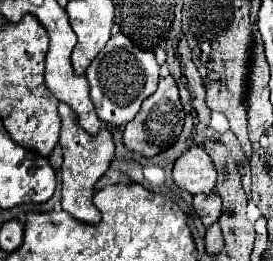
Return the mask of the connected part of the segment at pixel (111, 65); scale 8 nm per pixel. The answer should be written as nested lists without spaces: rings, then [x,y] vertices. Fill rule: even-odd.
[[[124,34],[112,36],[86,70],[86,78],[90,82],[90,100],[98,118],[114,124],[116,128],[122,128],[134,120],[142,100],[154,94],[158,86],[158,68],[160,66],[156,64],[152,52],[136,48]]]

